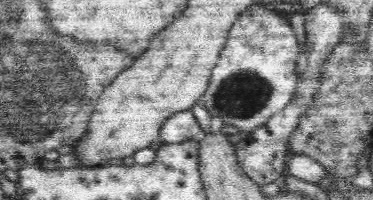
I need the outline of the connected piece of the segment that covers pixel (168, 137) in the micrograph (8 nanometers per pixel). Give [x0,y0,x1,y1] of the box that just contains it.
[159,109,202,145]

